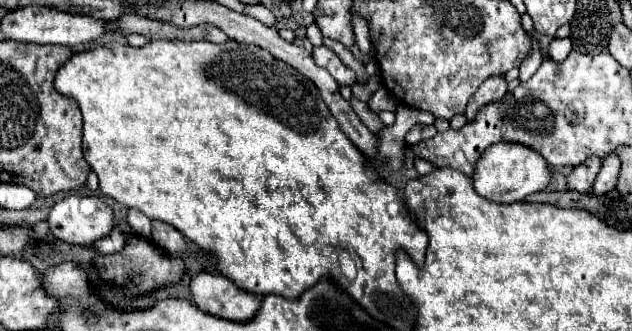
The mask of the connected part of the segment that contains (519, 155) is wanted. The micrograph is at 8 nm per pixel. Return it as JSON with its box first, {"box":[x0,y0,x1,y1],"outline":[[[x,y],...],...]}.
{"box":[472,141,552,205],"outline":[[[504,141],[486,149],[486,153],[476,165],[472,181],[480,197],[486,197],[488,201],[494,201],[500,205],[510,205],[516,201],[524,201],[524,197],[532,193],[544,191],[552,181],[552,171],[550,171],[550,165],[544,163],[544,157],[540,157],[540,153],[536,153],[534,149],[528,149],[526,145],[520,145],[520,143]]]}

